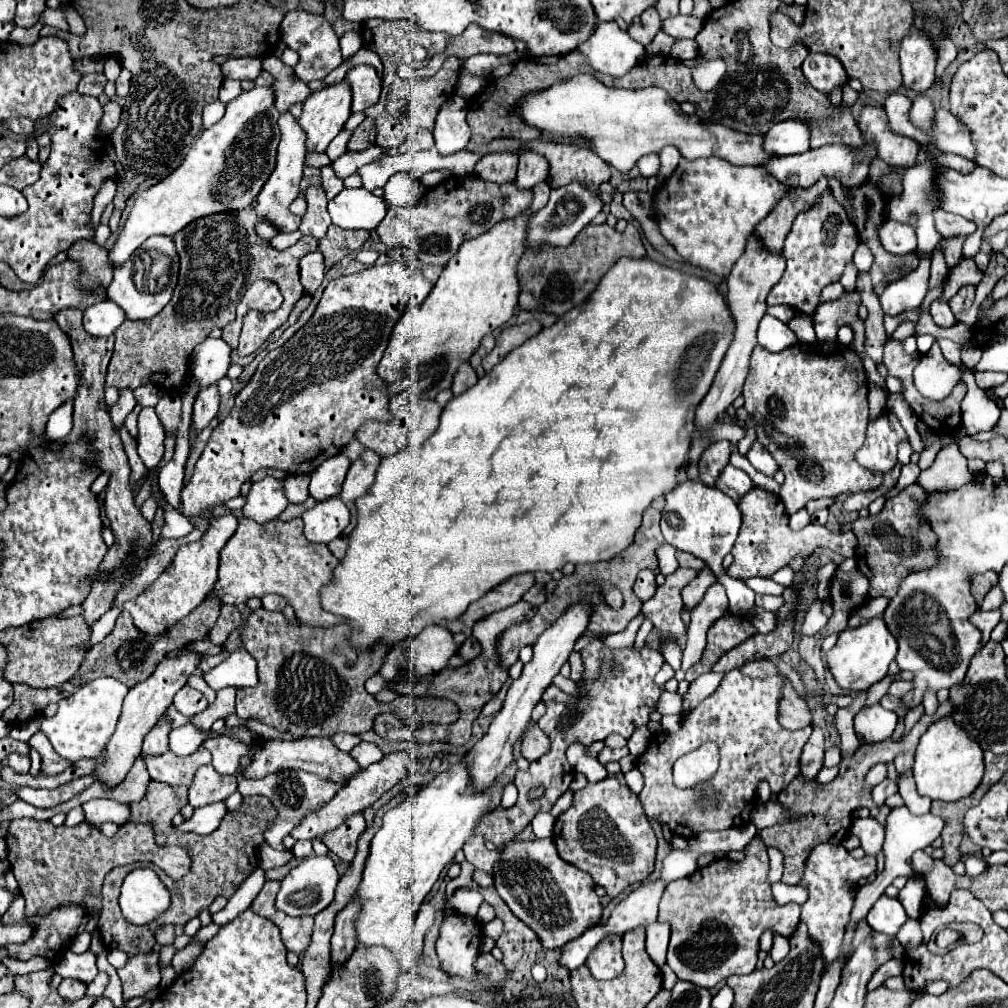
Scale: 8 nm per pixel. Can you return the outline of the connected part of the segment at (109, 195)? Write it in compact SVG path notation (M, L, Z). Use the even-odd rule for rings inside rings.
M113 180L107 182L107 188L101 188L97 192L97 206L93 208L93 226L99 224L99 218L101 218L101 212L105 210L105 206L113 200L115 196L115 186L113 186Z

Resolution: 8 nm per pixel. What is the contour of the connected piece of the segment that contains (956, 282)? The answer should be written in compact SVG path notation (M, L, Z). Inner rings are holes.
M962 259L959 264L950 268L948 279L944 285L942 298L949 301L963 285L978 285L983 273L977 268L973 259Z

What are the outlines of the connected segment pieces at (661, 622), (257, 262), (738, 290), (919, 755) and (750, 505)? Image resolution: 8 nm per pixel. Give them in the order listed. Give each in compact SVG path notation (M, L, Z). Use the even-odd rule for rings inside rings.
M679 568L675 574L665 578L665 584L657 588L653 598L643 604L643 614L659 628L659 632L679 638L685 632L681 622L681 590L697 576L697 570Z
M249 208L241 214L213 214L209 218L199 218L173 236L181 258L181 272L173 298L169 306L149 322L123 322L115 330L115 348L105 380L107 386L135 390L153 382L163 384L167 390L181 390L189 376L187 364L193 348L201 344L213 328L223 328L233 322L235 306L253 280L263 278L279 286L285 306L291 312L285 326L299 320L305 310L303 286L299 282L299 260L305 254L315 252L319 242L315 238L301 238L295 246L279 252L257 236L257 222L259 216Z
M751 236L747 242L747 248L743 252L743 256L735 262L729 278L727 278L727 304L731 310L731 316L735 320L735 334L733 334L733 342L721 362L721 368L713 380L711 390L707 392L707 396L703 398L703 402L697 408L697 416L695 416L695 426L697 430L703 428L711 428L713 424L717 424L717 416L721 412L727 410L729 404L733 404L733 400L741 394L745 378L749 374L749 358L753 348L757 346L757 326L761 322L761 318L765 316L767 310L767 294L771 292L771 288L781 280L785 270L785 260L781 254L771 254L767 252L761 242Z
M945 716L933 722L921 736L915 752L913 776L917 780L917 790L921 796L945 802L957 802L961 798L967 798L975 792L983 778L981 744L975 738L971 738L959 724L955 724L951 716Z
M761 488L749 490L741 502L739 510L743 514L743 524L737 536L737 542L731 550L733 554L733 564L725 570L727 576L731 578L751 578L751 576L763 576L771 578L779 568L787 566L795 556L805 556L809 558L815 548L827 546L833 552L841 554L843 558L853 558L855 548L857 548L857 538L851 530L847 532L831 532L825 526L817 526L817 530L799 530L793 532L789 528L789 516L785 512L785 506L777 494L771 494Z

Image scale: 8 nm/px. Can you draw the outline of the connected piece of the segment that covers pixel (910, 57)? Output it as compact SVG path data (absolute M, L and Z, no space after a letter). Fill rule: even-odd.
M913 28L901 42L901 74L903 88L917 94L923 94L935 82L935 50L921 30Z

